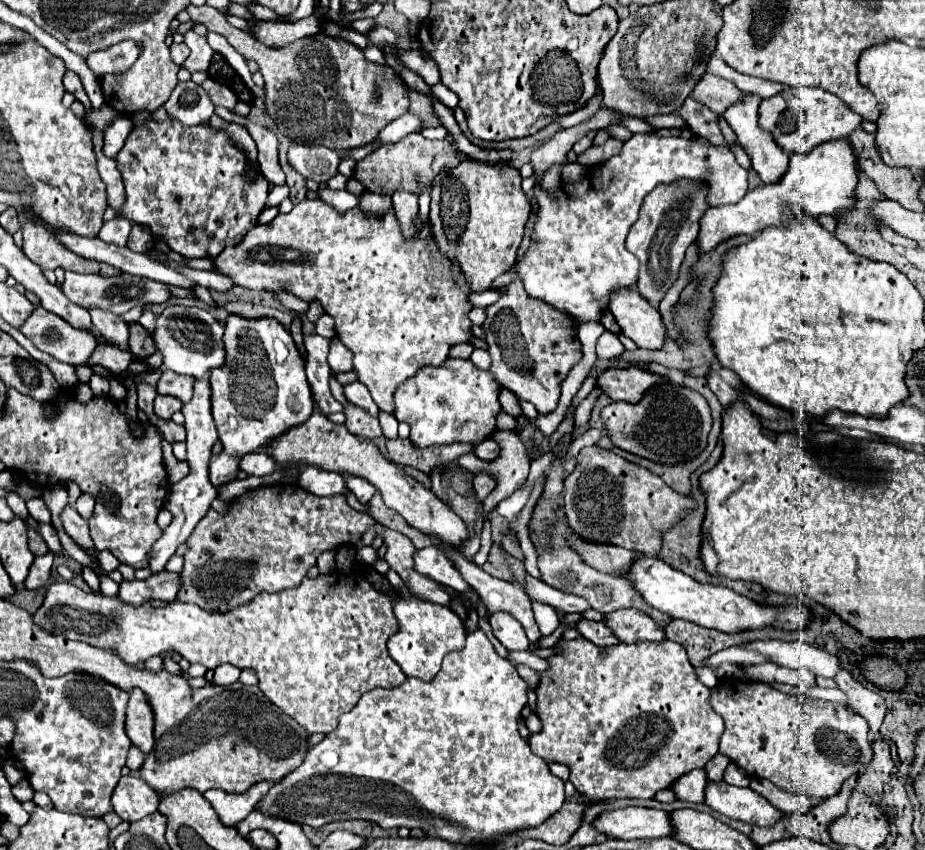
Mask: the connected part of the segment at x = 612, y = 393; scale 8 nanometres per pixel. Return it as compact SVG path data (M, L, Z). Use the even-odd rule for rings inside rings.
M610 367L596 379L596 389L600 389L604 395L608 395L612 401L628 401L636 403L644 395L648 387L652 387L658 381L664 381L666 377L654 375L650 371L644 371L640 367Z

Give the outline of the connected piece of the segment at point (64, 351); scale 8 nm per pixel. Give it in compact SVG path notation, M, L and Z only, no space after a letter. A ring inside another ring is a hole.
M38 307L20 329L40 351L70 365L82 365L94 353L98 339L88 329L76 329L62 317Z

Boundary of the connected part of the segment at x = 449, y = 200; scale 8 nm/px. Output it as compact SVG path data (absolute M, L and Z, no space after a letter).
M468 159L452 175L436 179L432 187L430 223L438 249L446 259L460 265L470 289L476 293L488 291L492 281L516 263L516 249L532 211L520 181L518 169L508 163L490 165Z

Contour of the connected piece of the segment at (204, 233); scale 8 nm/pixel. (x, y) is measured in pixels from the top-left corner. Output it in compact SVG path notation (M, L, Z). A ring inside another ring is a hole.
M150 117L142 127L132 129L116 163L128 199L122 207L122 217L148 225L154 237L162 237L172 251L184 257L212 257L226 245L238 243L256 225L268 195L268 181L264 177L260 177L256 187L244 187L244 179L240 179L240 153L224 139L224 135L216 135L208 125L180 127L174 119L158 123Z

